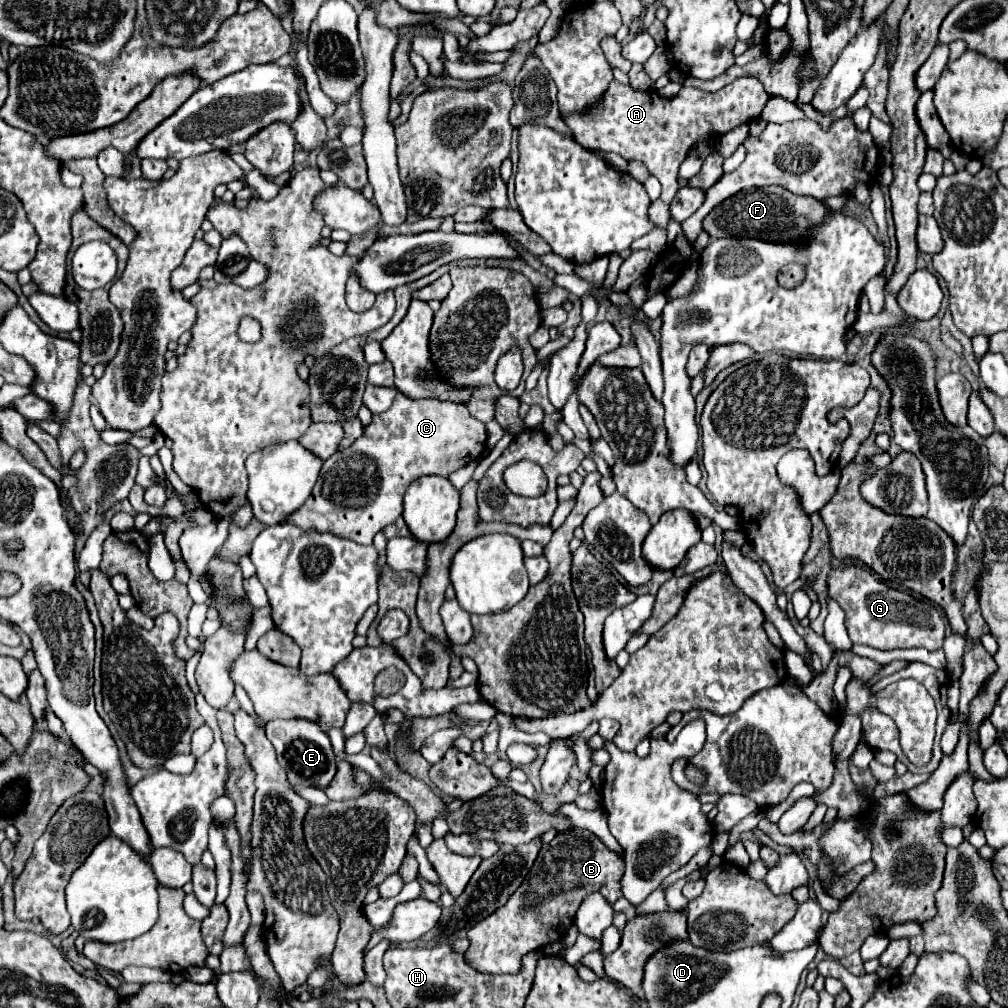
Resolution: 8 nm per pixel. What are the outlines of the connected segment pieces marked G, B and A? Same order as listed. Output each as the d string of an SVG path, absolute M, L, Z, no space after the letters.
M838 566L838 568L834 568L828 576L828 594L846 612L846 630L848 630L852 644L864 644L864 646L872 646L872 648L878 648L878 650L914 648L914 646L922 646L926 650L942 648L946 628L944 628L944 622L942 622L940 610L930 602L924 602L924 600L920 600L912 594L906 594L906 592L900 592L900 590L886 586L868 568L862 568L862 566Z
M570 828L560 832L542 850L530 868L526 880L510 896L510 900L488 918L468 930L470 948L464 952L476 970L488 974L512 974L520 970L520 960L530 950L540 950L548 942L560 940L572 924L576 908L590 892L600 892L610 904L622 898L620 876L624 874L624 858L612 852L590 830Z
M752 76L736 78L718 92L704 92L700 88L682 86L680 92L670 100L658 98L656 92L640 92L632 86L622 86L614 80L604 96L604 104L600 104L600 108L592 108L592 116L562 118L572 128L574 140L580 146L616 152L626 160L640 160L648 168L648 172L660 180L662 196L660 200L652 202L650 214L652 220L656 220L656 226L666 228L670 216L668 206L678 190L678 168L688 152L700 140L716 140L722 130L728 132L758 118L766 100L768 94L764 86Z

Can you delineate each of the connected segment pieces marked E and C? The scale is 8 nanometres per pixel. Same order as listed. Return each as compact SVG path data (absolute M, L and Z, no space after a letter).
M272 720L266 724L266 738L272 742L278 764L286 770L288 782L298 786L328 788L336 774L336 758L330 740L310 720Z
M398 392L388 412L374 416L372 424L364 428L364 434L350 448L336 452L324 462L312 494L302 504L302 508L292 512L284 522L294 524L302 530L308 528L318 532L332 532L338 538L370 546L374 534L386 528L388 524L396 522L396 518L402 514L402 498L412 480L426 474L450 476L458 468L478 460L484 450L486 450L486 428L482 422L472 418L462 404L442 402L436 398L412 400L402 392Z

